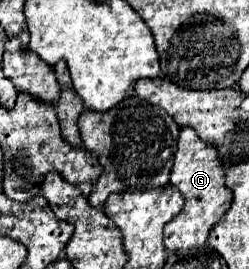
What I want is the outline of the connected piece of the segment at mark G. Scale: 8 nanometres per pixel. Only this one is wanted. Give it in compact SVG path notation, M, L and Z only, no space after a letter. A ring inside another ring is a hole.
M182 129L178 139L178 151L174 155L174 167L170 173L170 185L184 195L182 211L164 227L164 247L168 251L182 251L202 247L208 239L210 229L230 209L232 193L224 185L224 169L218 161L218 151L194 133L194 129Z

